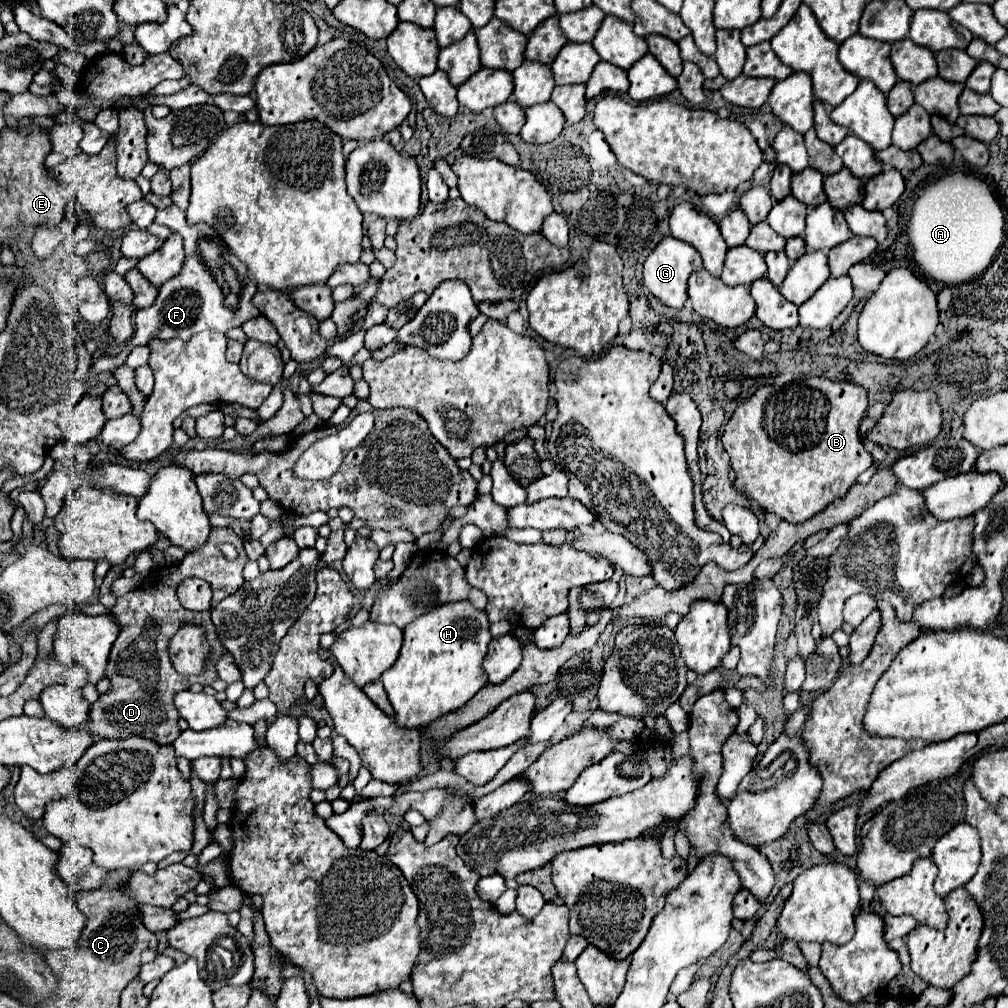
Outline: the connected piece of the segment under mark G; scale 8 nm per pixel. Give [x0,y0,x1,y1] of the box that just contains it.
[644,236,702,308]

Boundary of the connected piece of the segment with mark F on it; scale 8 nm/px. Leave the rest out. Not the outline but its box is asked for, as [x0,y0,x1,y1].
[128,204,260,348]

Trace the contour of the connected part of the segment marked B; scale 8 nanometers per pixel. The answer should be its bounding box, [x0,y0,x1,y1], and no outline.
[722,376,872,522]

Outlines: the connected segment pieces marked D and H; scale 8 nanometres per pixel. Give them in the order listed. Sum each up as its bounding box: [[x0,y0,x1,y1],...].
[[86,528,248,744],[380,600,490,728]]

